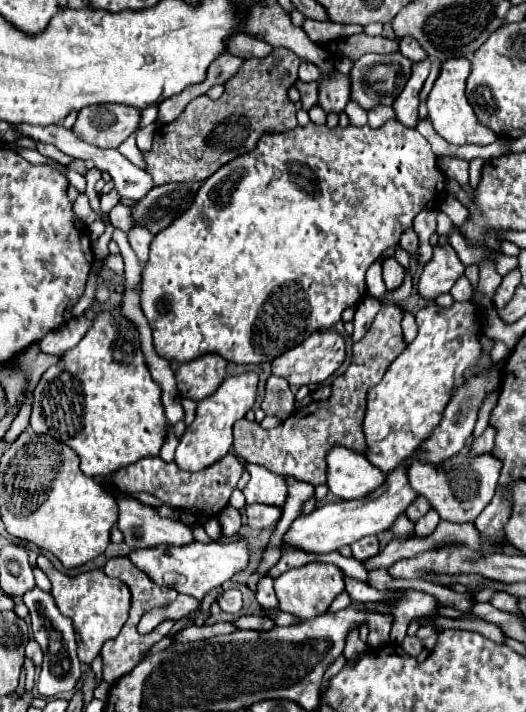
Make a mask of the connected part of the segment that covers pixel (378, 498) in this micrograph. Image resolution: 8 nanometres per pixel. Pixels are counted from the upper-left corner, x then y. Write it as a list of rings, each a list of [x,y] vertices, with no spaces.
[[[406,459],[394,471],[390,471],[388,477],[386,477],[384,487],[374,491],[366,499],[328,503],[324,507],[314,509],[308,515],[300,515],[294,521],[294,525],[284,533],[280,551],[286,553],[286,551],[292,551],[292,549],[298,549],[298,551],[322,555],[322,553],[338,551],[344,545],[352,545],[354,541],[358,541],[358,539],[362,539],[366,535],[376,535],[380,531],[386,531],[394,523],[398,513],[404,513],[408,509],[408,505],[412,503],[412,499],[416,497],[416,493],[412,491],[412,487],[408,485],[408,479],[406,479],[408,461],[410,459]]]

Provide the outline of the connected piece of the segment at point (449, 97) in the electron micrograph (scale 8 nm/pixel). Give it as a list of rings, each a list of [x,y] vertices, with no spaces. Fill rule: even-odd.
[[[466,57],[446,59],[446,61],[440,65],[440,75],[438,75],[438,79],[436,79],[436,83],[434,83],[432,91],[430,91],[430,97],[428,97],[428,101],[426,101],[426,105],[428,105],[428,117],[430,117],[432,125],[434,125],[434,129],[438,131],[438,135],[442,135],[442,137],[444,137],[448,143],[452,143],[452,145],[464,145],[464,143],[490,145],[490,143],[494,143],[494,141],[498,139],[498,135],[496,135],[494,131],[490,131],[488,127],[484,127],[484,125],[476,119],[476,115],[474,115],[474,111],[472,111],[472,107],[470,107],[470,103],[468,103],[468,99],[466,99],[466,95],[464,95],[464,87],[466,87],[468,73],[470,73],[470,61],[468,61]]]

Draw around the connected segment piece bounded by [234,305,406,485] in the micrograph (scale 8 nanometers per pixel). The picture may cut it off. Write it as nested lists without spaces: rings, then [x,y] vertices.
[[[384,305],[382,311],[376,315],[372,327],[368,329],[368,333],[354,343],[352,349],[352,363],[346,369],[346,373],[342,373],[340,377],[334,379],[332,383],[332,395],[326,401],[318,401],[314,405],[312,411],[306,413],[304,409],[298,409],[294,415],[290,415],[286,421],[282,421],[278,427],[274,429],[262,429],[256,421],[248,421],[248,419],[240,419],[234,423],[234,451],[238,457],[242,457],[248,463],[256,463],[266,467],[268,471],[278,471],[278,473],[286,473],[286,475],[294,475],[300,481],[308,481],[312,485],[322,485],[326,483],[326,475],[328,475],[328,465],[326,465],[326,455],[330,453],[332,447],[346,447],[352,449],[356,453],[366,455],[366,437],[362,431],[362,423],[364,423],[364,415],[366,415],[366,399],[368,399],[368,391],[370,387],[378,385],[384,377],[384,371],[388,369],[388,365],[406,349],[406,341],[404,341],[404,333],[400,327],[402,321],[402,309],[396,305]]]

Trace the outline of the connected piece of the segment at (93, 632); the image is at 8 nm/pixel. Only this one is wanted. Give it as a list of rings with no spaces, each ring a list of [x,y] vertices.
[[[38,555],[38,567],[48,575],[50,583],[52,583],[52,597],[54,597],[60,613],[74,621],[80,661],[92,663],[94,657],[100,653],[102,645],[110,639],[116,639],[122,625],[128,619],[130,591],[128,591],[126,583],[122,583],[120,579],[108,577],[102,569],[92,569],[92,571],[80,573],[76,577],[70,577],[66,573],[58,571],[46,555]]]

